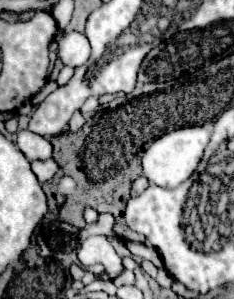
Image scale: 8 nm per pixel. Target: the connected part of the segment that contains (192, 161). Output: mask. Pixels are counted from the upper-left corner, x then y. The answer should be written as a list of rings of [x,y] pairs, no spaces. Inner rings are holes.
[[[196,125],[196,127],[182,127],[176,131],[170,131],[162,137],[158,137],[144,153],[142,157],[142,167],[144,167],[144,175],[150,183],[158,185],[158,187],[166,187],[166,189],[174,189],[180,183],[184,183],[198,167],[202,153],[206,149],[210,141],[210,131],[204,125]]]

